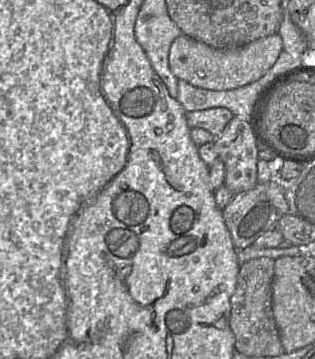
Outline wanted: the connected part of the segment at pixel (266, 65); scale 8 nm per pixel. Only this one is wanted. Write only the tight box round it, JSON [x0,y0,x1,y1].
[168,33,283,91]

